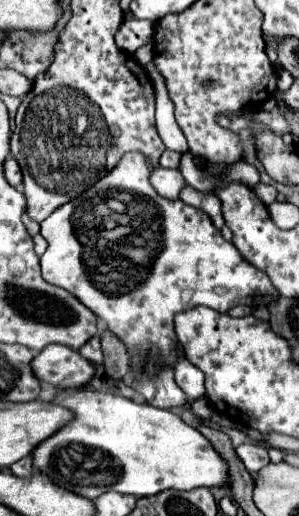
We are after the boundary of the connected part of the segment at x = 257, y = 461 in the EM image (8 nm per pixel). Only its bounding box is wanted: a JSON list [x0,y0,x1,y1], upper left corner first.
[237,444,269,474]

